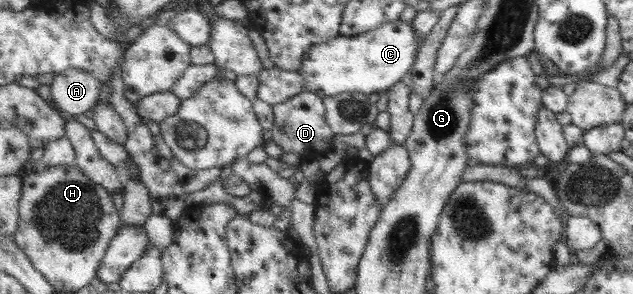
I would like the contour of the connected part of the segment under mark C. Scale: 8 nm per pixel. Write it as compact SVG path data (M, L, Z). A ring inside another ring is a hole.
M413 20L389 21L379 28L355 37L339 35L321 45L315 45L306 56L303 57L303 66L300 73L303 75L304 90L314 92L321 98L337 96L342 92L362 92L363 94L382 94L398 82L404 81L413 71L419 48L423 44L422 38L418 36L418 30L414 29Z

